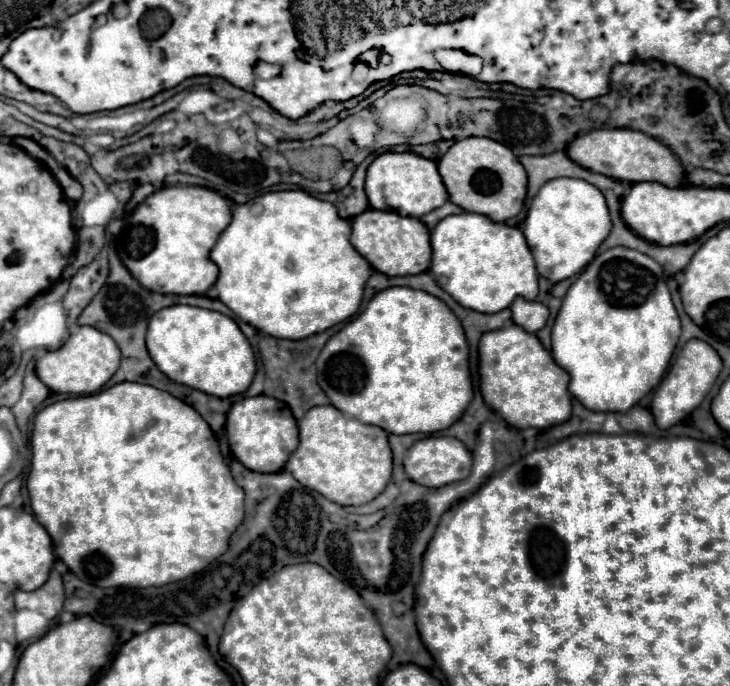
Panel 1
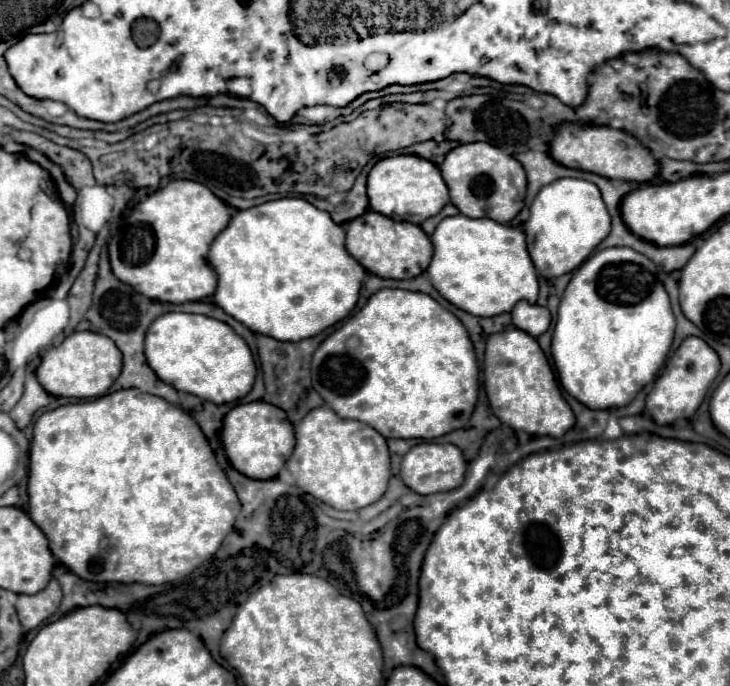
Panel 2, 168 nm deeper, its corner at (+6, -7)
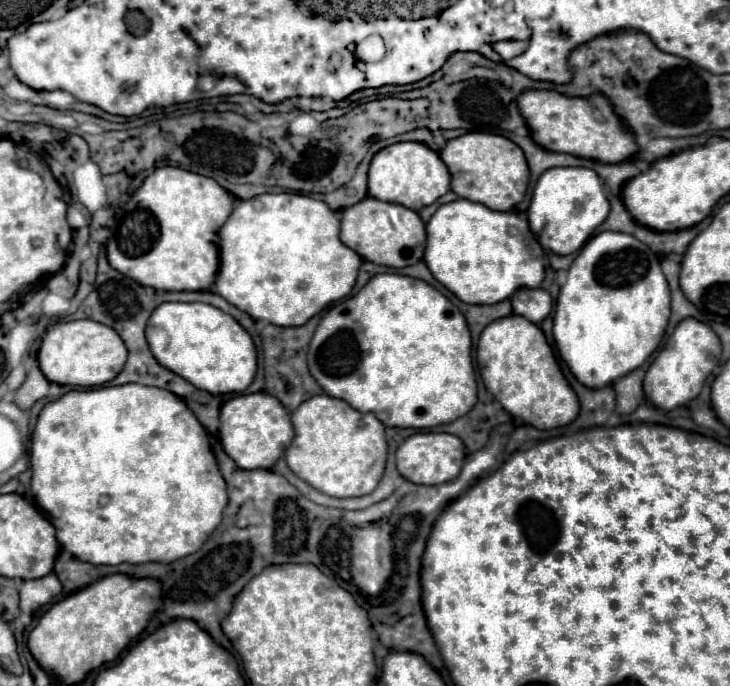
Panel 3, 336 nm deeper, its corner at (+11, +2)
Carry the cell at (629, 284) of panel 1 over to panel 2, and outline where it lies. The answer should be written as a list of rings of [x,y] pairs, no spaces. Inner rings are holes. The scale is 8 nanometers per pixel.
[[[630,247],[596,251],[574,271],[560,299],[550,347],[558,381],[588,409],[626,407],[664,365],[674,327],[668,293],[650,259]]]

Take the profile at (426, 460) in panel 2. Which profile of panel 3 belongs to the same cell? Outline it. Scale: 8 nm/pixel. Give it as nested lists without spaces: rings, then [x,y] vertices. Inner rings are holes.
[[[419,432],[419,434],[409,436],[397,448],[395,458],[397,458],[397,470],[409,482],[413,482],[413,484],[443,484],[443,482],[453,480],[459,474],[459,470],[463,466],[463,458],[465,458],[465,446],[453,434]]]

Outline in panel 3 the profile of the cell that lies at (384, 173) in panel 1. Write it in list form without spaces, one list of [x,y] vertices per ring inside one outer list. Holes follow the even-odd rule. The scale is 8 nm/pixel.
[[[397,142],[375,154],[369,168],[369,196],[421,210],[449,190],[449,170],[435,150],[421,142]]]

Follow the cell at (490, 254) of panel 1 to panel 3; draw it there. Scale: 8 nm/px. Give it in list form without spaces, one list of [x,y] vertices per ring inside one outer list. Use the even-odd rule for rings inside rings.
[[[457,198],[443,204],[427,222],[425,264],[433,276],[467,304],[497,304],[517,288],[539,288],[545,278],[547,252],[533,238],[525,214],[499,212]]]

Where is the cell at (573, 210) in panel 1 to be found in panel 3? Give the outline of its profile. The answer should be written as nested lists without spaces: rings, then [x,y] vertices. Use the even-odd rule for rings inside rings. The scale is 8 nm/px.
[[[551,168],[547,170],[535,190],[527,210],[531,232],[547,252],[573,254],[593,234],[593,230],[607,218],[611,206],[603,190],[603,182],[591,168]]]

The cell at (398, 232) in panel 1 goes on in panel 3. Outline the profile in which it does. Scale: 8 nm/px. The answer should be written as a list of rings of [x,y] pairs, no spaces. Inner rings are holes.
[[[367,196],[341,212],[341,242],[369,262],[389,268],[405,268],[423,258],[425,224],[415,210]]]

